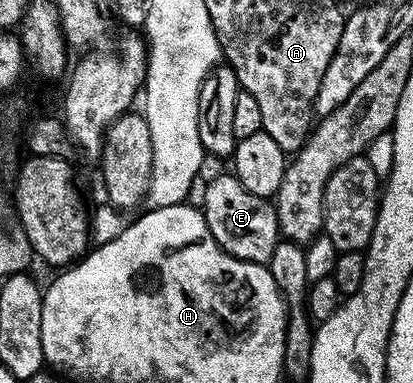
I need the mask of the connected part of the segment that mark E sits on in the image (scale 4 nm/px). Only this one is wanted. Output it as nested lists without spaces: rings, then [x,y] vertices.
[[[231,173],[220,174],[204,190],[202,213],[214,240],[227,254],[247,262],[268,263],[274,256],[274,248],[281,241],[280,225],[276,219],[275,205],[269,199],[246,192]]]

